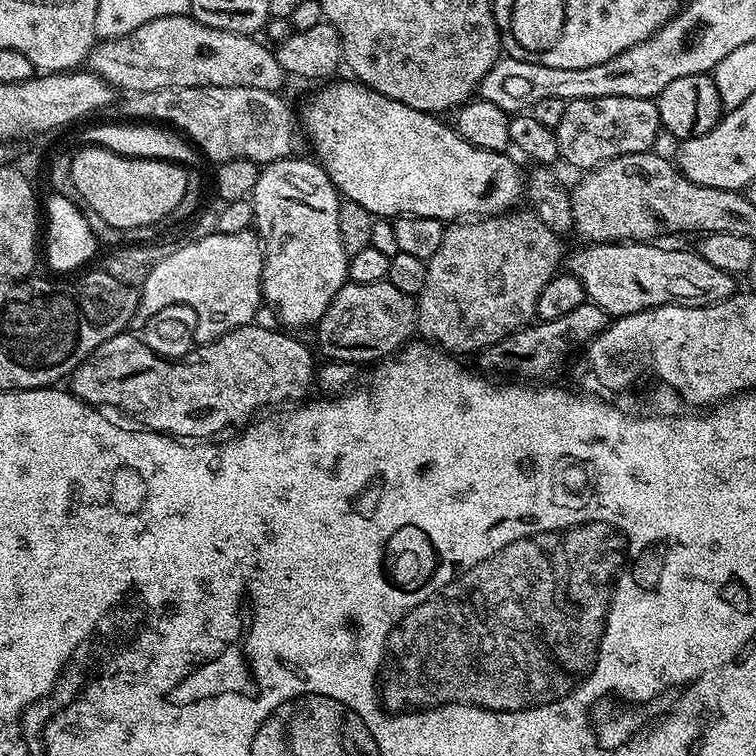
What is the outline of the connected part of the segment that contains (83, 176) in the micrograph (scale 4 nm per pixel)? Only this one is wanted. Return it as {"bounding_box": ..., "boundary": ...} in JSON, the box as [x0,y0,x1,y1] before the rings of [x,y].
{"bounding_box":[72,146,190,228],"boundary":[[[84,146],[80,150],[72,156],[72,181],[78,186],[78,194],[82,194],[86,207],[95,210],[102,222],[110,222],[110,226],[133,228],[167,221],[190,191],[190,172],[182,164],[119,156],[110,149],[93,146]]]}

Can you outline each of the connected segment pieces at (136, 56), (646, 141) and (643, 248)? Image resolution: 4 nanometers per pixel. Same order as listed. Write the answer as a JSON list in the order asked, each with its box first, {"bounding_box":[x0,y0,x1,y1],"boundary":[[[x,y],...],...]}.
[{"bounding_box":[87,14,286,93],"boundary":[[[191,14],[154,18],[146,26],[138,26],[125,36],[113,40],[100,40],[88,54],[87,67],[95,76],[101,76],[107,84],[121,93],[149,92],[159,88],[237,88],[250,86],[258,90],[280,92],[283,89],[286,74],[276,58],[275,51],[259,44],[252,36],[243,36],[237,32],[214,30],[202,26]]]},{"bounding_box":[554,96,662,170],"boundary":[[[607,96],[606,98],[582,98],[581,100],[567,101],[562,114],[562,122],[558,122],[554,131],[560,151],[560,160],[568,163],[572,168],[591,170],[597,168],[599,164],[605,164],[619,156],[649,151],[655,145],[656,138],[662,129],[655,99]]]},{"bounding_box":[566,242,737,318],"boundary":[[[656,242],[589,243],[580,246],[584,248],[577,252],[567,253],[566,272],[579,282],[585,297],[612,318],[667,304],[705,308],[707,304],[730,298],[737,291],[733,273],[710,266],[699,251],[679,252],[658,245]]]}]

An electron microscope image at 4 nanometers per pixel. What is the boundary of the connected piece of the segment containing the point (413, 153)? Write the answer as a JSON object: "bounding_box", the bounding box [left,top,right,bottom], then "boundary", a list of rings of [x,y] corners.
{"bounding_box":[302,79,526,222],"boundary":[[[337,79],[335,82],[325,83],[308,101],[304,104],[304,116],[302,112],[302,132],[312,143],[315,159],[321,168],[324,169],[329,178],[332,180],[337,192],[340,193],[344,200],[353,200],[358,202],[367,212],[372,213],[376,218],[395,218],[397,216],[421,216],[422,218],[434,218],[445,222],[460,222],[465,218],[483,218],[486,216],[498,216],[502,212],[511,212],[517,207],[516,204],[526,192],[526,176],[520,168],[511,160],[511,155],[503,152],[491,152],[482,150],[470,142],[466,142],[456,133],[455,127],[451,123],[443,124],[441,117],[436,114],[426,114],[422,110],[414,110],[394,98],[386,98],[382,94],[372,91],[367,84],[361,84],[355,79],[348,80]]]}

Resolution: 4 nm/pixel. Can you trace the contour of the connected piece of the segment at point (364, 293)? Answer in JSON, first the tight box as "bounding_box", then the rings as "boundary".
{"bounding_box":[315,280,417,366],"boundary":[[[388,280],[346,283],[338,294],[334,294],[334,302],[330,302],[315,329],[320,339],[320,352],[324,358],[341,360],[343,364],[363,366],[379,362],[401,351],[413,339],[416,306],[417,301],[413,297],[402,294],[402,290],[397,290]]]}

